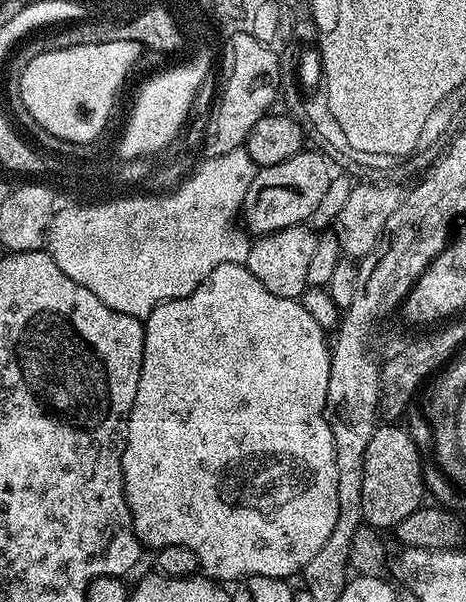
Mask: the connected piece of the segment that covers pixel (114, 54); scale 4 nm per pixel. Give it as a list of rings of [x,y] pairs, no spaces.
[[[134,41],[115,42],[92,42],[90,45],[67,47],[63,50],[47,51],[46,54],[36,55],[31,63],[27,63],[26,69],[21,77],[21,95],[27,110],[35,117],[35,121],[43,126],[51,135],[57,136],[61,140],[69,141],[72,144],[87,145],[98,140],[97,136],[109,125],[109,116],[113,113],[113,104],[117,101],[117,92],[125,85],[125,80],[129,77],[129,72],[137,65],[137,60],[143,54],[143,46]]]

